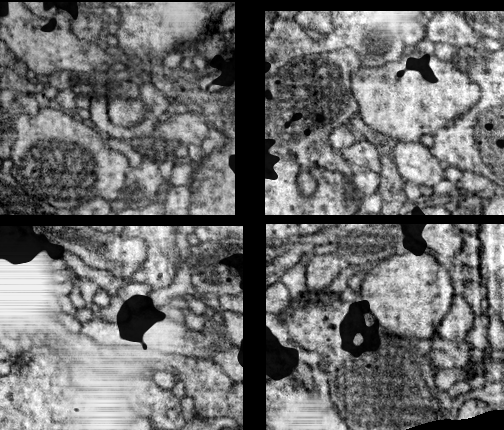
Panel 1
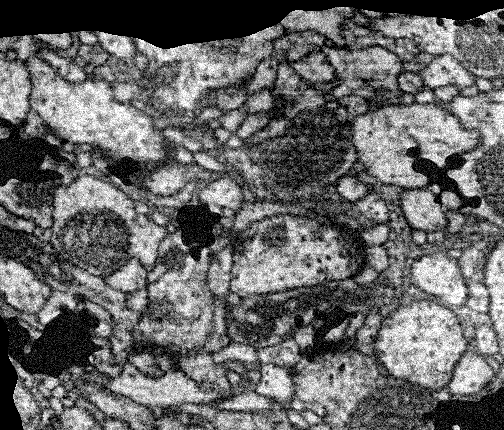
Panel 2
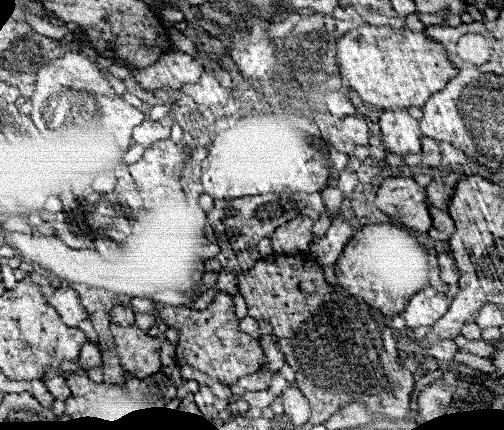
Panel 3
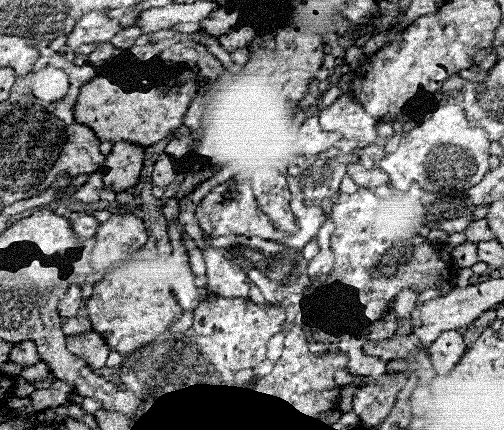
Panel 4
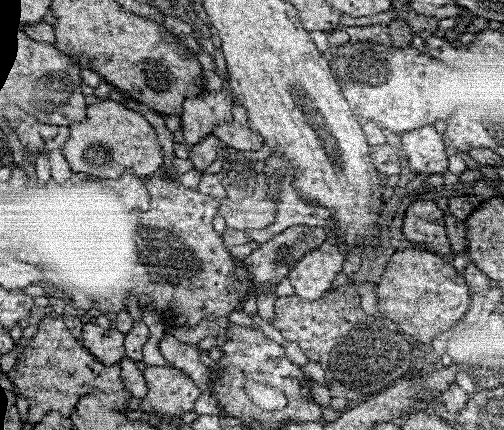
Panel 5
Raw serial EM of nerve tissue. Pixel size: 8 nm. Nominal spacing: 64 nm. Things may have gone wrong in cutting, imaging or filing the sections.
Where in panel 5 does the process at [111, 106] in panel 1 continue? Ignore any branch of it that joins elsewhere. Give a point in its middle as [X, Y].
[200, 115]

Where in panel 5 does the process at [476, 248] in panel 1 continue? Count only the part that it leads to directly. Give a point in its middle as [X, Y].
[455, 231]

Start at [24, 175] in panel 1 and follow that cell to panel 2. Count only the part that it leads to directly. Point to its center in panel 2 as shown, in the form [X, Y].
[95, 226]

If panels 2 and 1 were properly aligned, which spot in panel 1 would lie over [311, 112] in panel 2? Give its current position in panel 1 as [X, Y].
[307, 60]

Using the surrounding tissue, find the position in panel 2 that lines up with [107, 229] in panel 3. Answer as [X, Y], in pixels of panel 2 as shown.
[146, 346]

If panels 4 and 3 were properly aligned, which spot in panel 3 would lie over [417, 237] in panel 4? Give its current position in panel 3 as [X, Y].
[102, 189]

